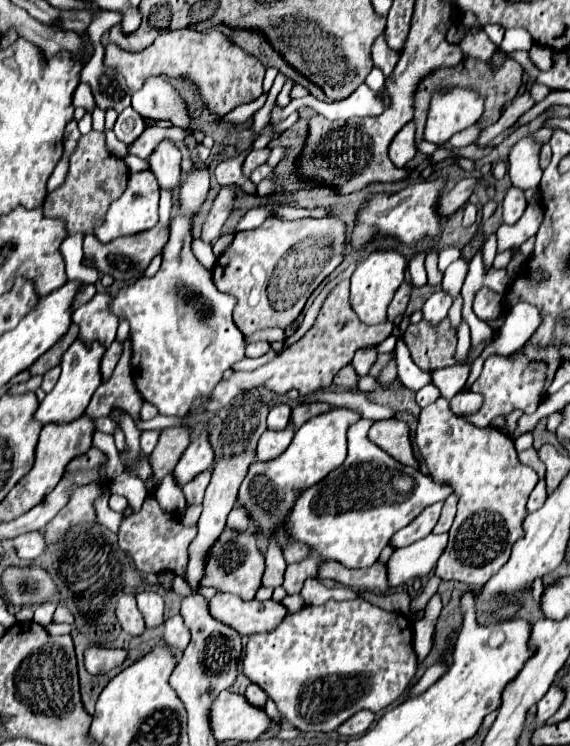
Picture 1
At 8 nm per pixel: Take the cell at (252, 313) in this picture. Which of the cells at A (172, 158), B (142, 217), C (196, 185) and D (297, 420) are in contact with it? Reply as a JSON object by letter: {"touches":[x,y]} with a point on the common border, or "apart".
{"A":"apart","B":"apart","C":{"touches":[234,306]},"D":"apart"}

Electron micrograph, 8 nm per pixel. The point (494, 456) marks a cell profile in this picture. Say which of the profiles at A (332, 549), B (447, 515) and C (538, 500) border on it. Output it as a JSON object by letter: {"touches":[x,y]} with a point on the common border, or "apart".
{"A":{"touches":[441,483]},"B":{"touches":[455,513]},"C":{"touches":[529,495]}}

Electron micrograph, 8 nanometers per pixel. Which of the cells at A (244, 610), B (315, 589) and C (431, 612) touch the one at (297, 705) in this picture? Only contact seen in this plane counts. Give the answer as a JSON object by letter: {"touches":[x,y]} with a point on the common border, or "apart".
{"A":{"touches":[269,631]},"B":{"touches":[332,599]},"C":{"touches":[412,644]}}

